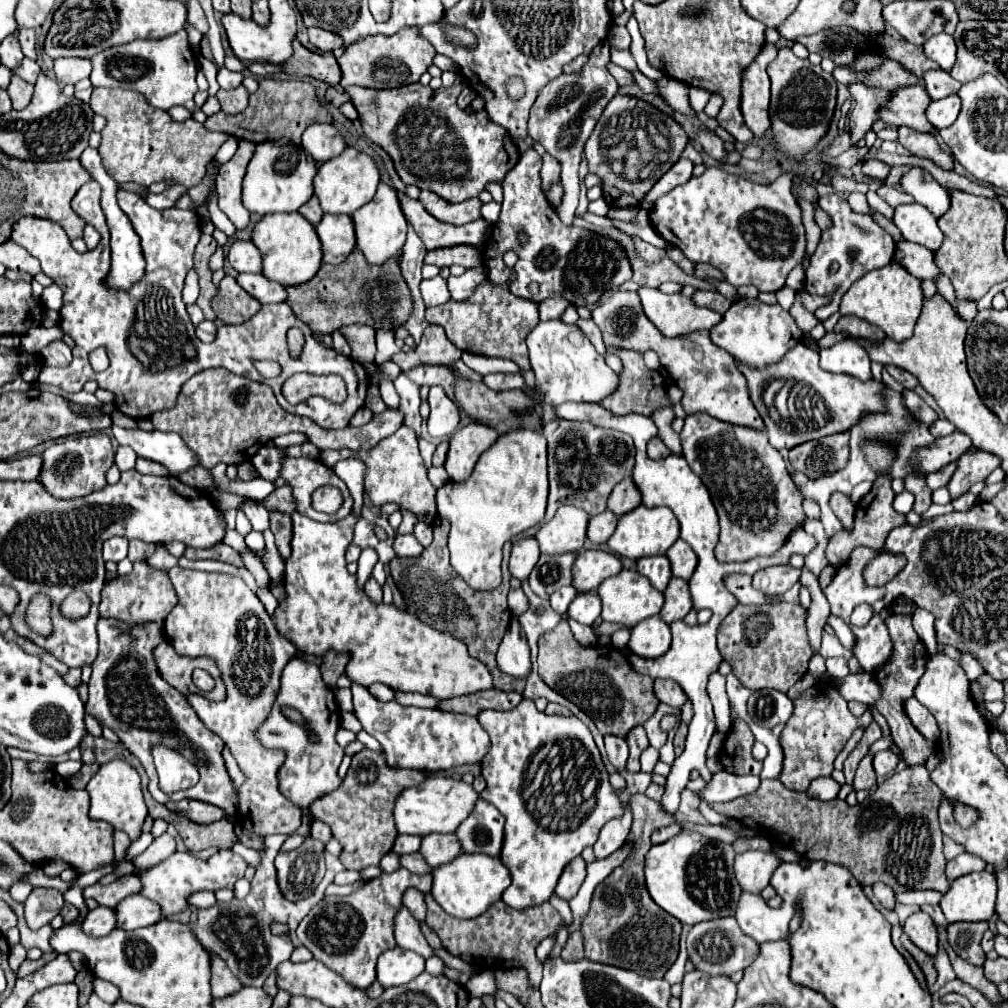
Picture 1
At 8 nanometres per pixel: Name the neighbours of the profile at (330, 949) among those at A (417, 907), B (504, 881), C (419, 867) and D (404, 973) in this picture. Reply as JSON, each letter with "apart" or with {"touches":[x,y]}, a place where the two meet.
{"A":{"touches":[412,888]},"B":{"touches":[431,882]},"C":{"touches":[414,872]},"D":{"touches":[377,960]}}

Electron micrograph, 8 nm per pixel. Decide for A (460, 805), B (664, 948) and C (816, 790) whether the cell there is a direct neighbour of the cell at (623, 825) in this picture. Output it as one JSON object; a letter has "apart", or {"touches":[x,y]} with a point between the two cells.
{"A":"apart","B":{"touches":[631,817]},"C":"apart"}

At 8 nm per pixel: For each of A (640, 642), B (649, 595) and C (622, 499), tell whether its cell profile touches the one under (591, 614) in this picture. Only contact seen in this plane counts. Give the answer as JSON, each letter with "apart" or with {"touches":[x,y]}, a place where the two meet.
{"A":"apart","B":{"touches":[600,600]},"C":"apart"}

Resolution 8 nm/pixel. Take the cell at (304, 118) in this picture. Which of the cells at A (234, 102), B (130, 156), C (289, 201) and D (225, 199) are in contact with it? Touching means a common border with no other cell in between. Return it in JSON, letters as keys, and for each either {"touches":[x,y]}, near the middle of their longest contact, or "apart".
{"A":{"touches":[239,112]},"B":{"touches":[215,131]},"C":{"touches":[279,139]},"D":{"touches":[247,140]}}

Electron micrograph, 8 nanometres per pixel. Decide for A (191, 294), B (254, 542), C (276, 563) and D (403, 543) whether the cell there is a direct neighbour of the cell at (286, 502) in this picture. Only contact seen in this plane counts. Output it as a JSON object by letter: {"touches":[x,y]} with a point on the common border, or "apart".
{"A":"apart","B":"apart","C":"apart","D":"apart"}

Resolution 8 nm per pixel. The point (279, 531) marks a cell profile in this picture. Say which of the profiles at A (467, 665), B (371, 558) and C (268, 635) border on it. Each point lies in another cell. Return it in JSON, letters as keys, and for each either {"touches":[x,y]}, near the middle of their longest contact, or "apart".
{"A":{"touches":[291,538]},"B":"apart","C":"apart"}

